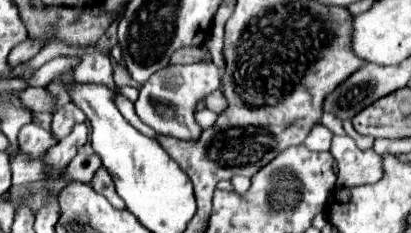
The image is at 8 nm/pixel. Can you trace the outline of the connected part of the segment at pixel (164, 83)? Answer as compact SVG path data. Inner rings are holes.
M196 62L196 64L172 64L164 70L150 76L146 86L142 86L138 99L134 103L136 114L144 124L154 128L158 134L172 136L178 140L200 140L202 128L198 126L194 114L196 104L202 102L210 92L220 86L220 70L214 62Z

